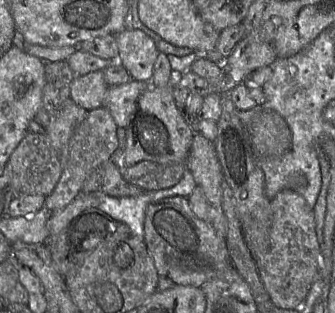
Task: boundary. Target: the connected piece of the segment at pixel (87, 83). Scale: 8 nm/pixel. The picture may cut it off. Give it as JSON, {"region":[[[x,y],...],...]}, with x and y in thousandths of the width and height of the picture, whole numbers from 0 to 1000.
{"region":[[[304,227],[221,246],[209,272],[209,316],[263,361],[304,339],[322,278]]]}

